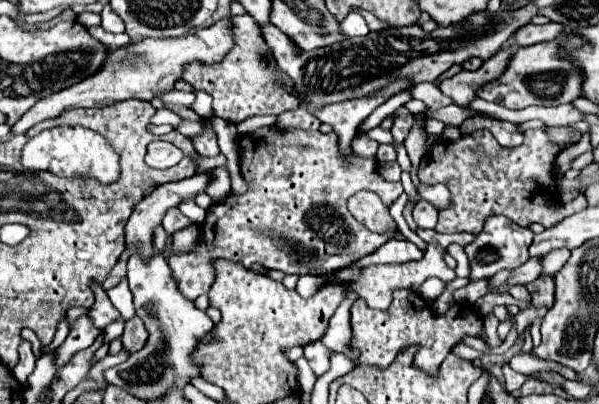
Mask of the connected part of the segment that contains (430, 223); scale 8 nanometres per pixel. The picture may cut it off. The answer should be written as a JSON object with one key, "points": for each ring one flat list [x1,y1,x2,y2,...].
{"points":[[419,199,419,203,413,209,413,219,423,229,435,229,435,225,437,225,437,209,435,209,435,205,431,205,429,201]]}

